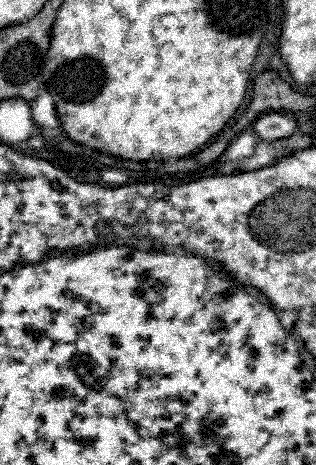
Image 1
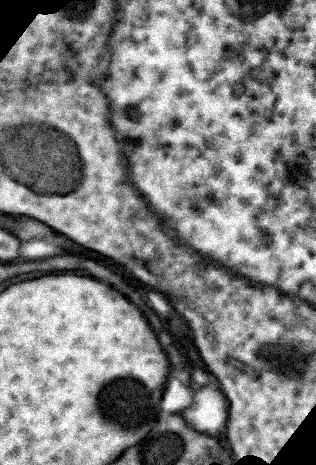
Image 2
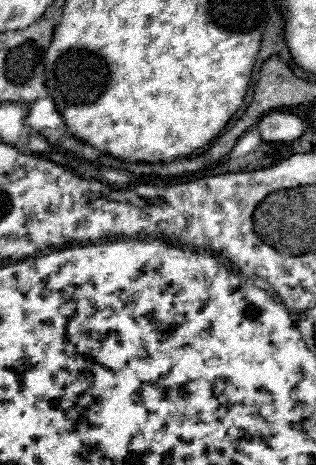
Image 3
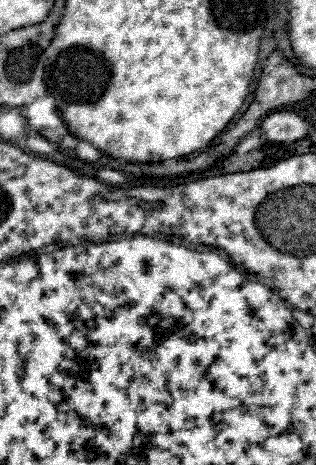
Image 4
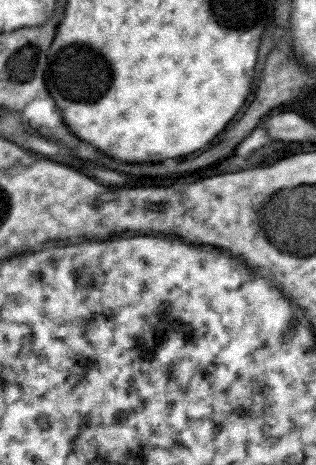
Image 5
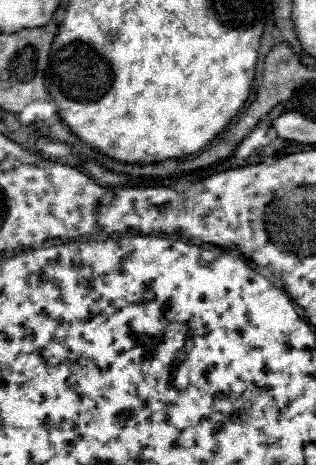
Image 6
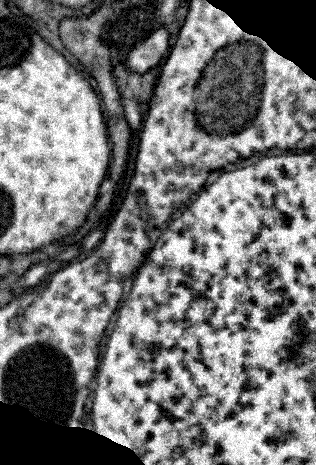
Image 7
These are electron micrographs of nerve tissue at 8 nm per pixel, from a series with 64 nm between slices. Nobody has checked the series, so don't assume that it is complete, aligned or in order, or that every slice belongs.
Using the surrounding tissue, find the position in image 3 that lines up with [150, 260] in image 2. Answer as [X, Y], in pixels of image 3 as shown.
[148, 206]

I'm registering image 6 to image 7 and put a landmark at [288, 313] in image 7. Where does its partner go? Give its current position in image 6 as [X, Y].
[158, 386]

